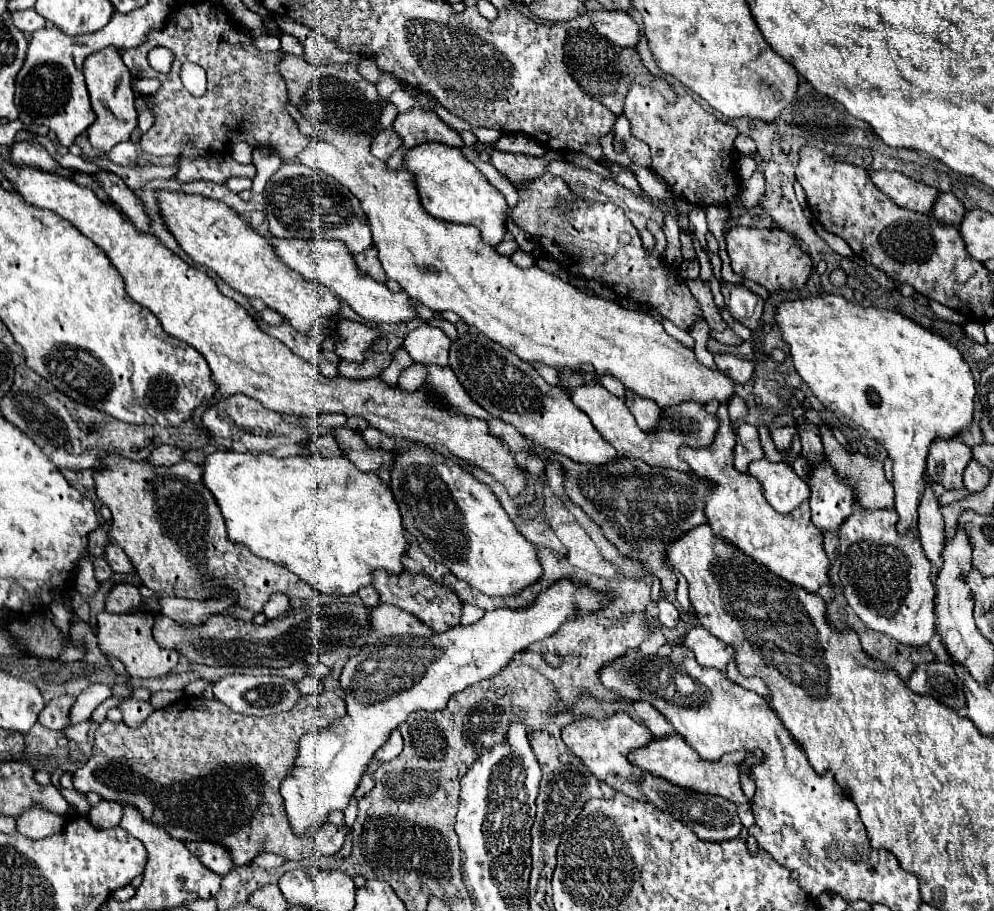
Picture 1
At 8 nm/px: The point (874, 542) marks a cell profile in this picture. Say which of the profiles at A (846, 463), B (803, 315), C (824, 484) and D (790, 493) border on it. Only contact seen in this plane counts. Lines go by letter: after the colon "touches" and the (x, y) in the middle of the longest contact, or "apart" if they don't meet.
A: touches (872, 510)
B: touches (896, 524)
C: touches (844, 520)
D: apart

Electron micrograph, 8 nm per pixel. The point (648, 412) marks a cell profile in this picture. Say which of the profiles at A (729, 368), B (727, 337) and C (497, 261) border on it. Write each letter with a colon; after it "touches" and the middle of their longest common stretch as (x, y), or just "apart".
A: apart
B: apart
C: touches (645, 397)

